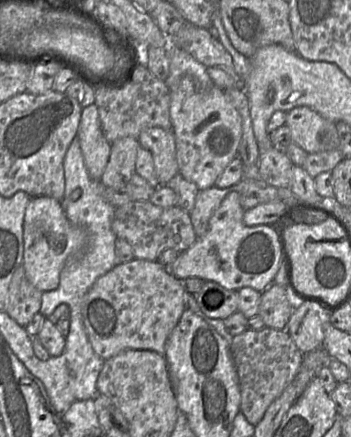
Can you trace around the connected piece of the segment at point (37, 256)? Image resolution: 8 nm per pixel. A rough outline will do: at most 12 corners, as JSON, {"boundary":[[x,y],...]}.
{"boundary":[[31,197],[23,267],[41,292],[59,286],[68,257],[86,244],[61,200]]}

